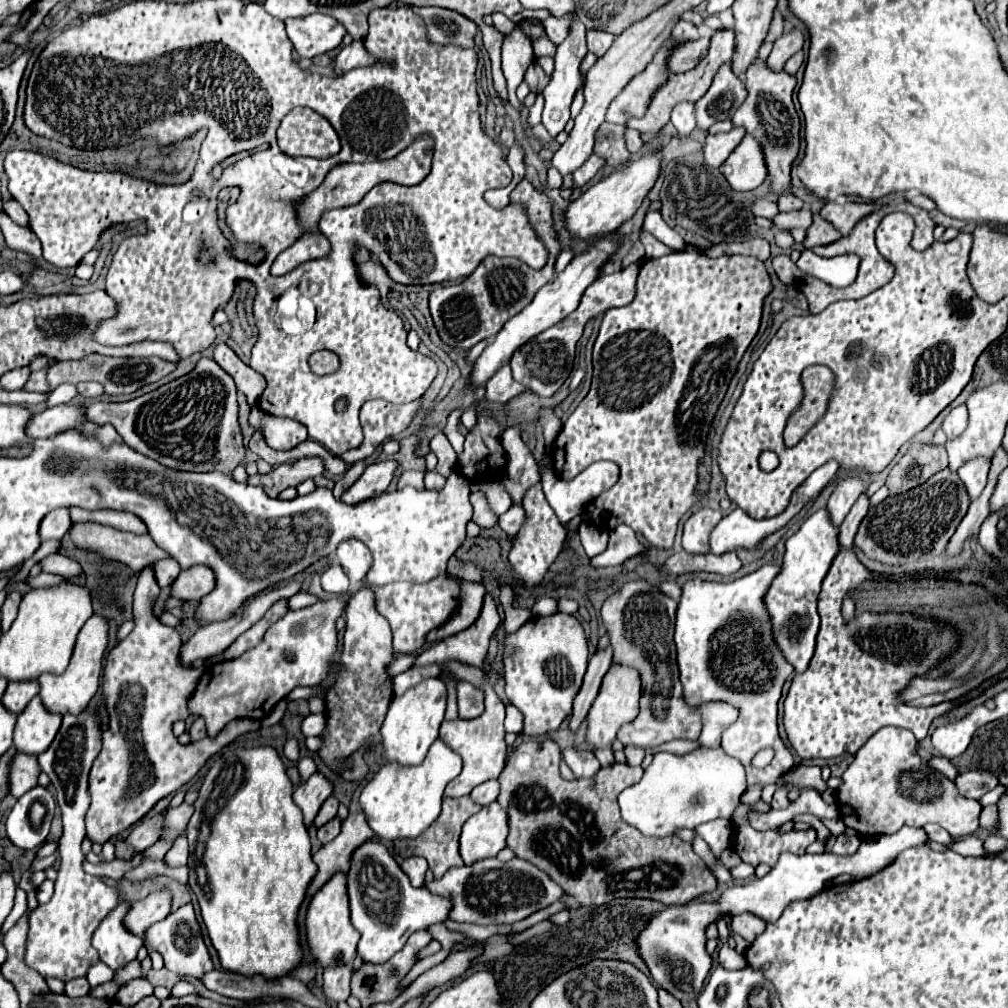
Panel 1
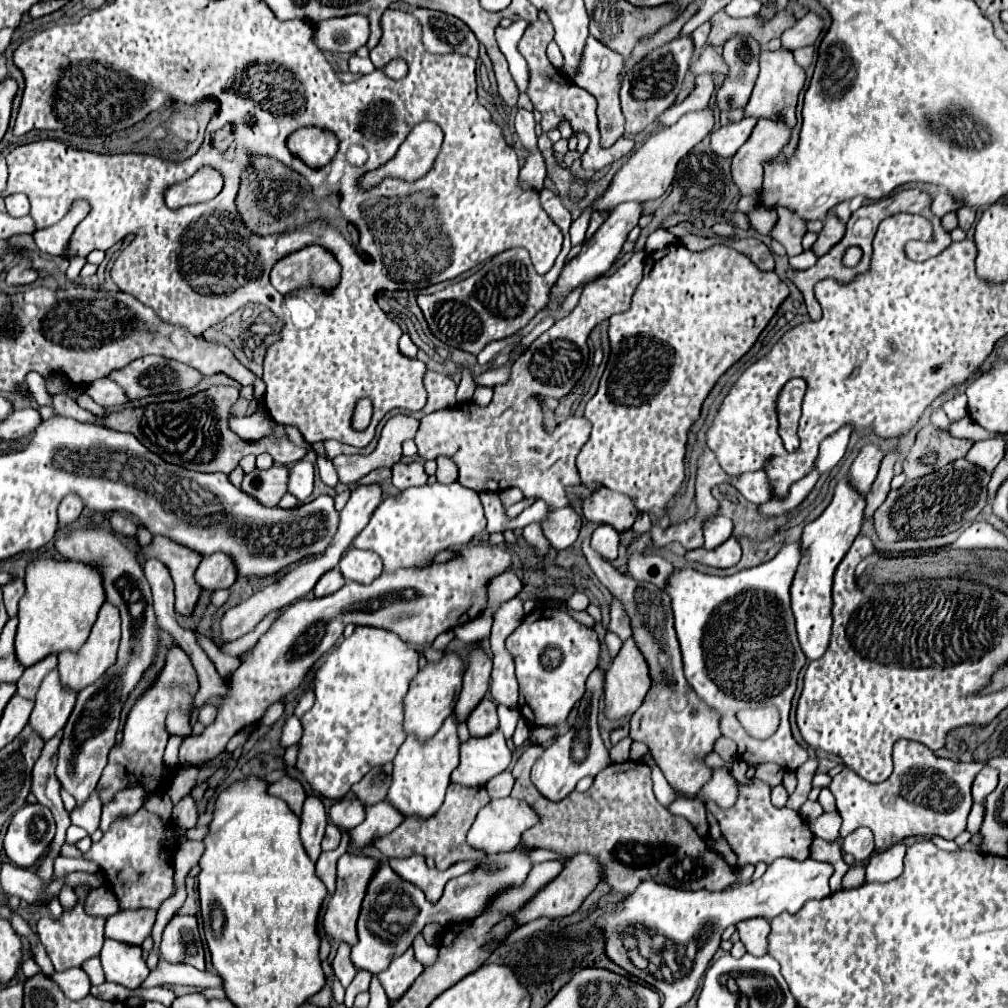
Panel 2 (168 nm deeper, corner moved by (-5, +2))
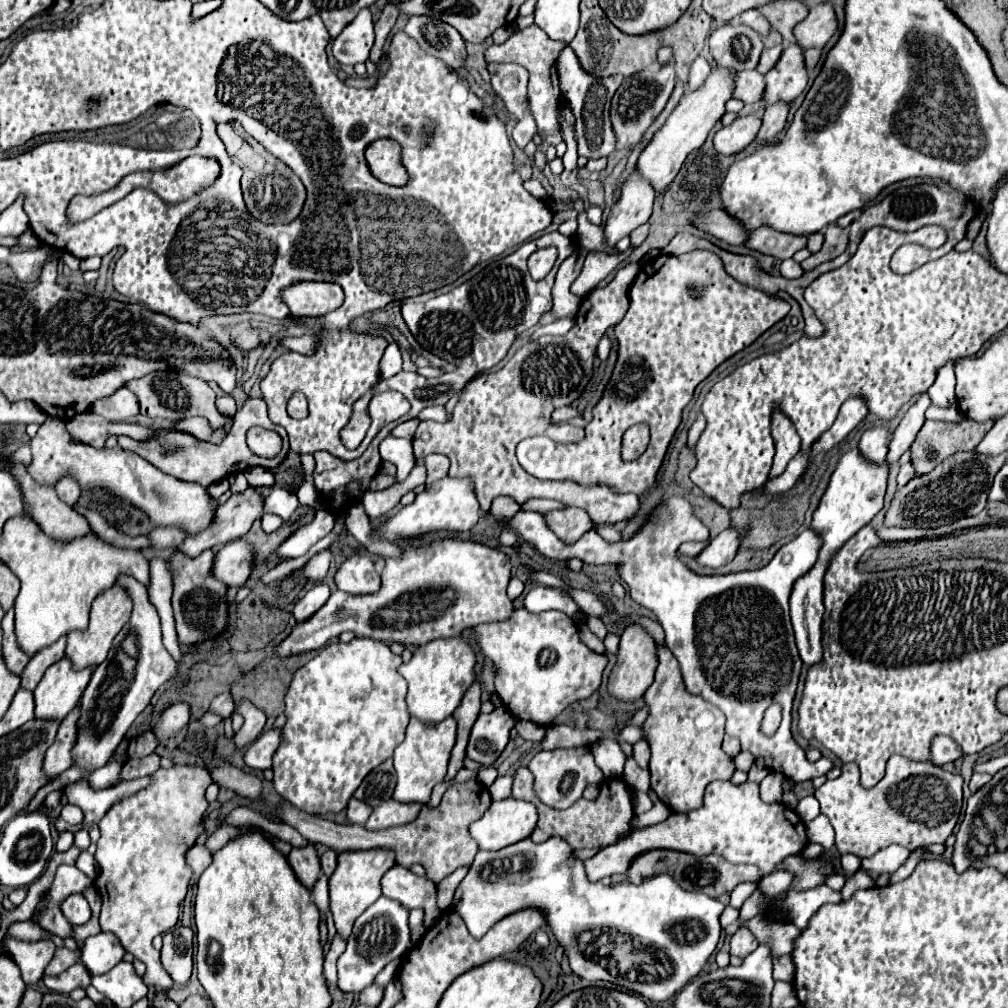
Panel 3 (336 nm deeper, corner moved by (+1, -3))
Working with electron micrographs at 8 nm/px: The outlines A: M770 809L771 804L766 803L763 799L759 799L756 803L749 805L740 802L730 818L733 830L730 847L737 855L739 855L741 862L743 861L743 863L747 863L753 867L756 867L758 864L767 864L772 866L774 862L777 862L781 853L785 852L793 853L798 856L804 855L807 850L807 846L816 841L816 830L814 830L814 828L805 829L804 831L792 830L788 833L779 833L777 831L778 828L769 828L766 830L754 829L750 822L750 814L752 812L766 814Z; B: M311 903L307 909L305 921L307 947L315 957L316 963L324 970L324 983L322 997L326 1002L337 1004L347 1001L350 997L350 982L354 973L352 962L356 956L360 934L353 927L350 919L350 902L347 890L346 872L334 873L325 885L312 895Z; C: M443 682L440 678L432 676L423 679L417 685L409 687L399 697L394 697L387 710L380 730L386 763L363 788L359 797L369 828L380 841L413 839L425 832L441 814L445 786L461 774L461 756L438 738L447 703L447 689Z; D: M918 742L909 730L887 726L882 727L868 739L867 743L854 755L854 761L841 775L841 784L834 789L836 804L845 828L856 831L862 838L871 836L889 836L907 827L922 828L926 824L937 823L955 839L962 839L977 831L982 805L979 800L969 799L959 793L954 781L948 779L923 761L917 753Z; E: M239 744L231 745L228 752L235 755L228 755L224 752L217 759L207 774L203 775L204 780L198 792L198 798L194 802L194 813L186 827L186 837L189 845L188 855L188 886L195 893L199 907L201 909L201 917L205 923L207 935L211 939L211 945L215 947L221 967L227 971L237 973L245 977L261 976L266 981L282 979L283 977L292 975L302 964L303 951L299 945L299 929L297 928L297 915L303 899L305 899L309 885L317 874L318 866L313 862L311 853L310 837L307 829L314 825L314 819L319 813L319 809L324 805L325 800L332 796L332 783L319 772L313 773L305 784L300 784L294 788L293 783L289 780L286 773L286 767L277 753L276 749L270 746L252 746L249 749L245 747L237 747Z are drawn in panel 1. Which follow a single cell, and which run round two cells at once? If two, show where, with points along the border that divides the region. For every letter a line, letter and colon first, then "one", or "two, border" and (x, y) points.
A: one
B: two, border (351, 964), (337, 963), (323, 967)
C: two, border (437, 737), (419, 764), (401, 764), (395, 760), (386, 762)
D: one
E: two, border (294, 788), (291, 798), (301, 811), (302, 822), (307, 828)

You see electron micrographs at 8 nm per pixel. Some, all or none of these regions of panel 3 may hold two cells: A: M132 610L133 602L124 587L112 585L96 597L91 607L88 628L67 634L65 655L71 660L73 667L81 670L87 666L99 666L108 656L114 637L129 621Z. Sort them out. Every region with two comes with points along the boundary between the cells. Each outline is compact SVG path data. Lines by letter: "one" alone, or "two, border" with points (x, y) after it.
A: one

